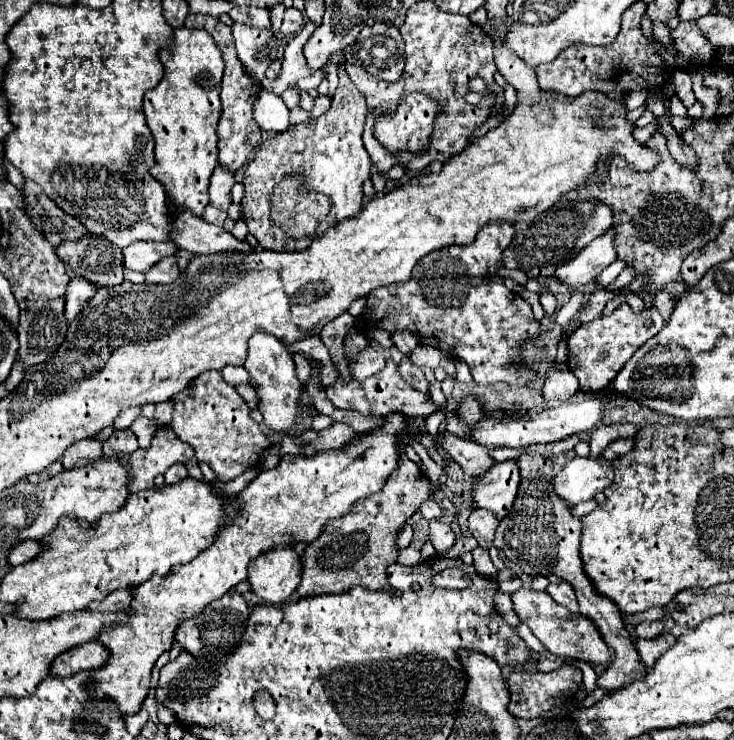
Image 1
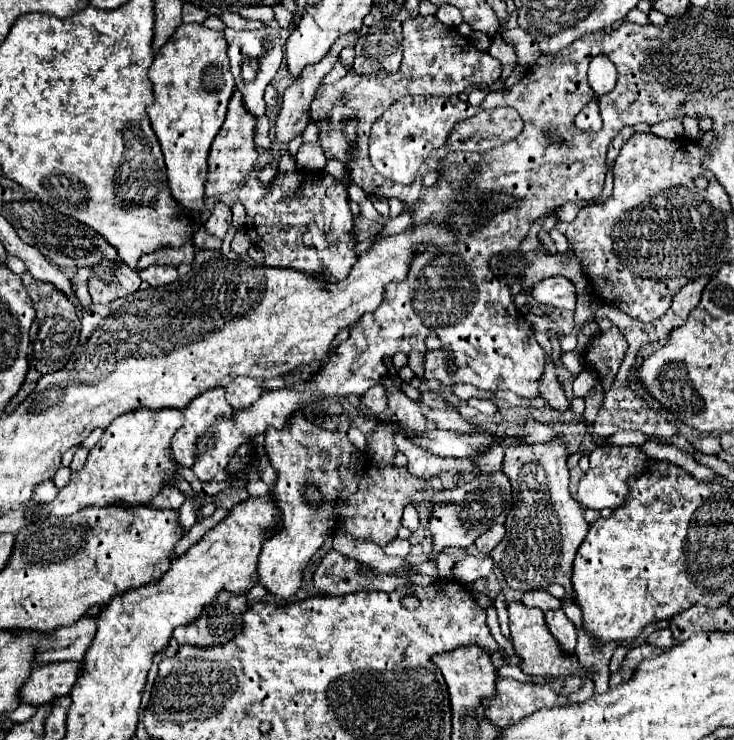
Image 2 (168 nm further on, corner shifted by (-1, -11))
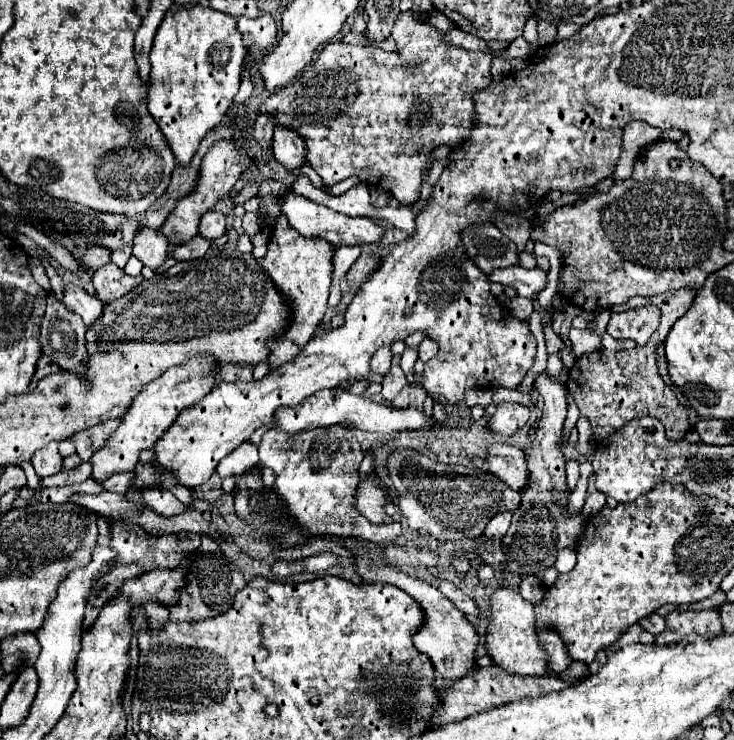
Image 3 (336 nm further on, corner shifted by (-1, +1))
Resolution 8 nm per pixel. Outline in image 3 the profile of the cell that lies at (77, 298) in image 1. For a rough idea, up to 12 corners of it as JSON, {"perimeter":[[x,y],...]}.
{"perimeter":[[89,244],[81,262],[91,270],[111,262],[111,250]]}

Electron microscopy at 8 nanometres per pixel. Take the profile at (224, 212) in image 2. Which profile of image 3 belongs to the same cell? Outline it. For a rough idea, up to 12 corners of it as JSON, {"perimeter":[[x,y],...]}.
{"perimeter":[[203,214],[199,236],[213,242],[225,234],[225,216]]}

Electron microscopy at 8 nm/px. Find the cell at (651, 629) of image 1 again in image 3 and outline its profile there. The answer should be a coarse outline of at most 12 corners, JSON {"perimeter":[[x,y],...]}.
{"perimeter":[[659,614],[639,620],[643,630],[657,636],[665,630],[665,618]]}

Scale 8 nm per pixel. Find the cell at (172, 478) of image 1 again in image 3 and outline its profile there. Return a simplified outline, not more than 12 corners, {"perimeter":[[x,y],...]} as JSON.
{"perimeter":[[133,472],[115,474],[97,482],[107,492],[125,494]]}

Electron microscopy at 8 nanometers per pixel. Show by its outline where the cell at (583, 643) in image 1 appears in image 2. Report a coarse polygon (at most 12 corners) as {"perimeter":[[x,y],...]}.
{"perimeter":[[509,602],[509,628],[529,676],[589,676],[547,630],[545,614]]}

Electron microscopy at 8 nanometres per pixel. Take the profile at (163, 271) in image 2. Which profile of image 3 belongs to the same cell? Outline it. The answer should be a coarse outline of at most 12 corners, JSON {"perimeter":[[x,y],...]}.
{"perimeter":[[141,226],[135,234],[133,256],[145,266],[165,262],[163,232]]}

